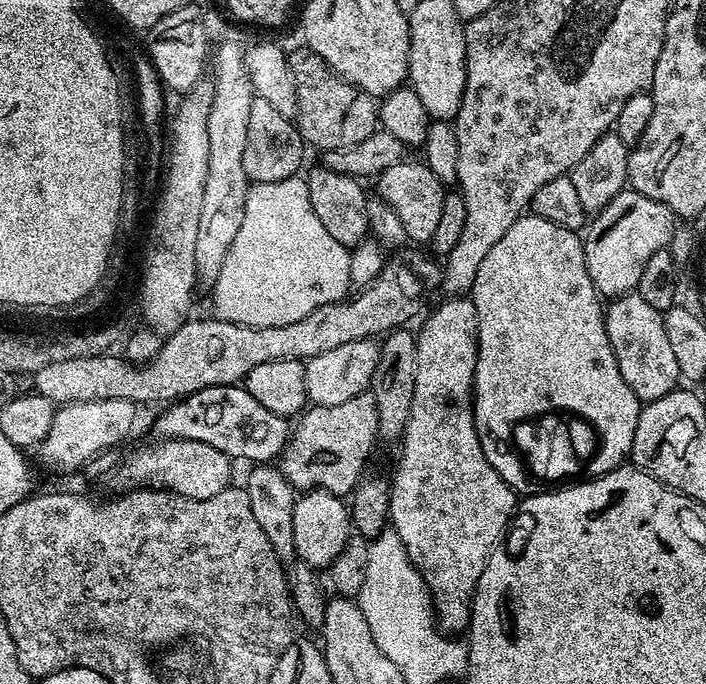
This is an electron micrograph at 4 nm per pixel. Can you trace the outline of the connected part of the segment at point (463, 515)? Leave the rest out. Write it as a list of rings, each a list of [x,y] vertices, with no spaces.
[[[461,294],[451,298],[444,298],[444,301],[423,317],[424,325],[420,332],[415,333],[416,349],[418,350],[418,374],[414,374],[414,398],[410,418],[404,427],[404,435],[400,448],[400,461],[396,464],[396,473],[390,476],[390,506],[388,514],[390,517],[390,528],[402,538],[402,546],[406,546],[406,554],[410,562],[420,572],[420,577],[426,582],[428,593],[432,595],[432,610],[436,613],[436,622],[441,632],[445,634],[460,634],[467,629],[472,622],[472,596],[476,593],[478,578],[482,578],[482,570],[486,570],[486,562],[496,545],[504,539],[511,523],[514,513],[518,508],[518,492],[498,475],[498,470],[486,462],[486,454],[482,454],[482,446],[478,442],[476,423],[472,413],[472,397],[476,382],[476,359],[478,358],[478,310],[474,302],[467,295]]]

